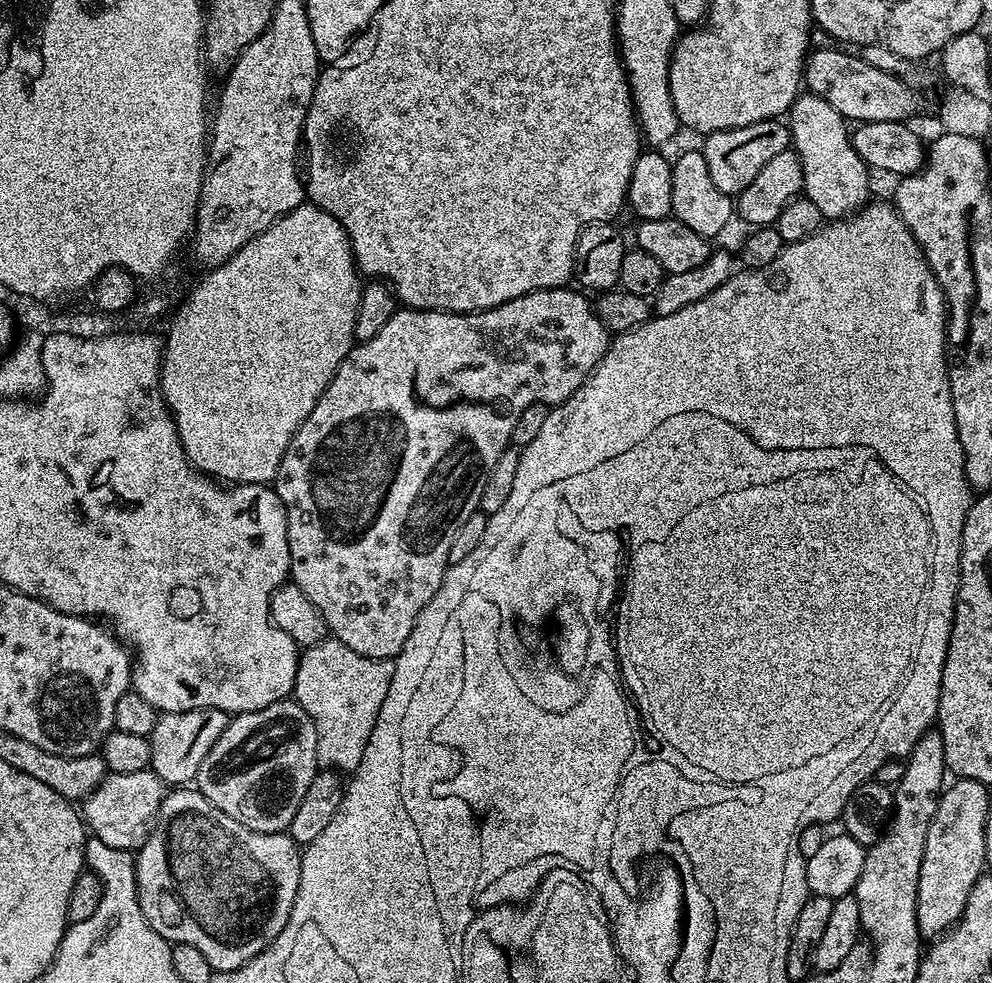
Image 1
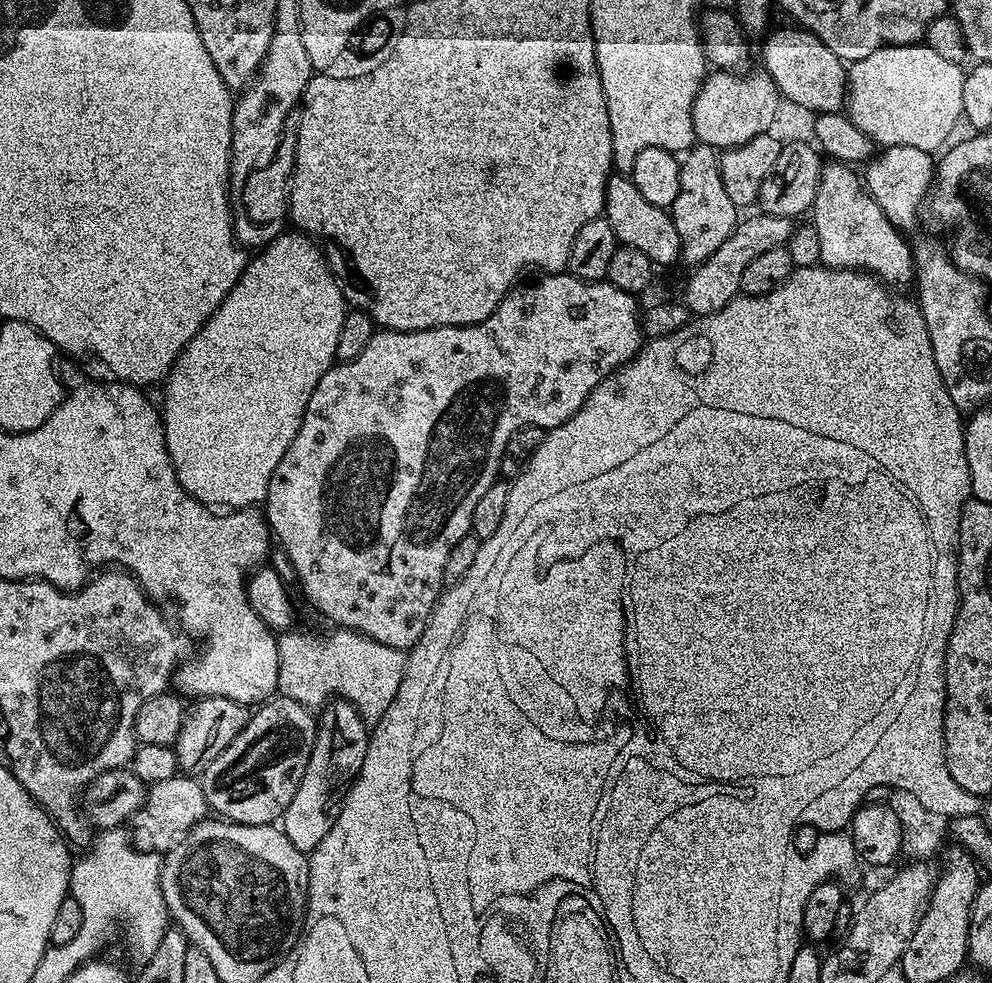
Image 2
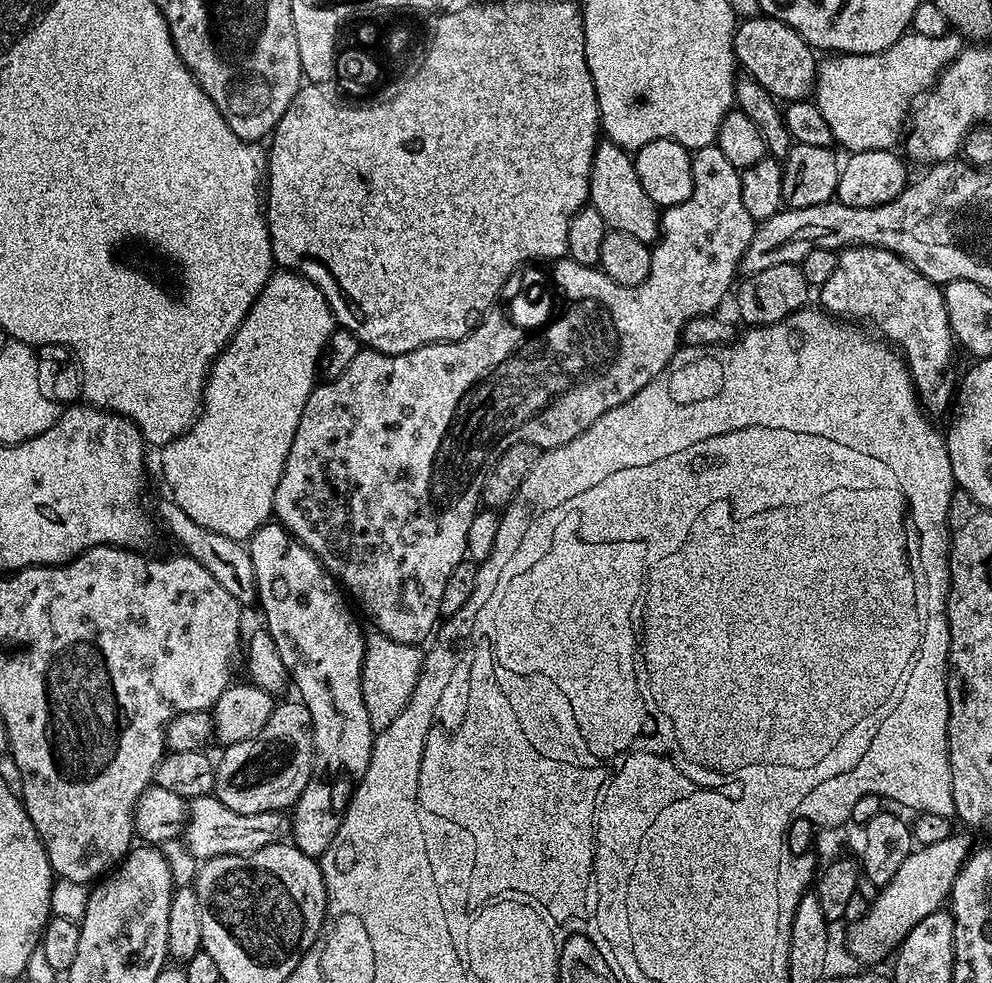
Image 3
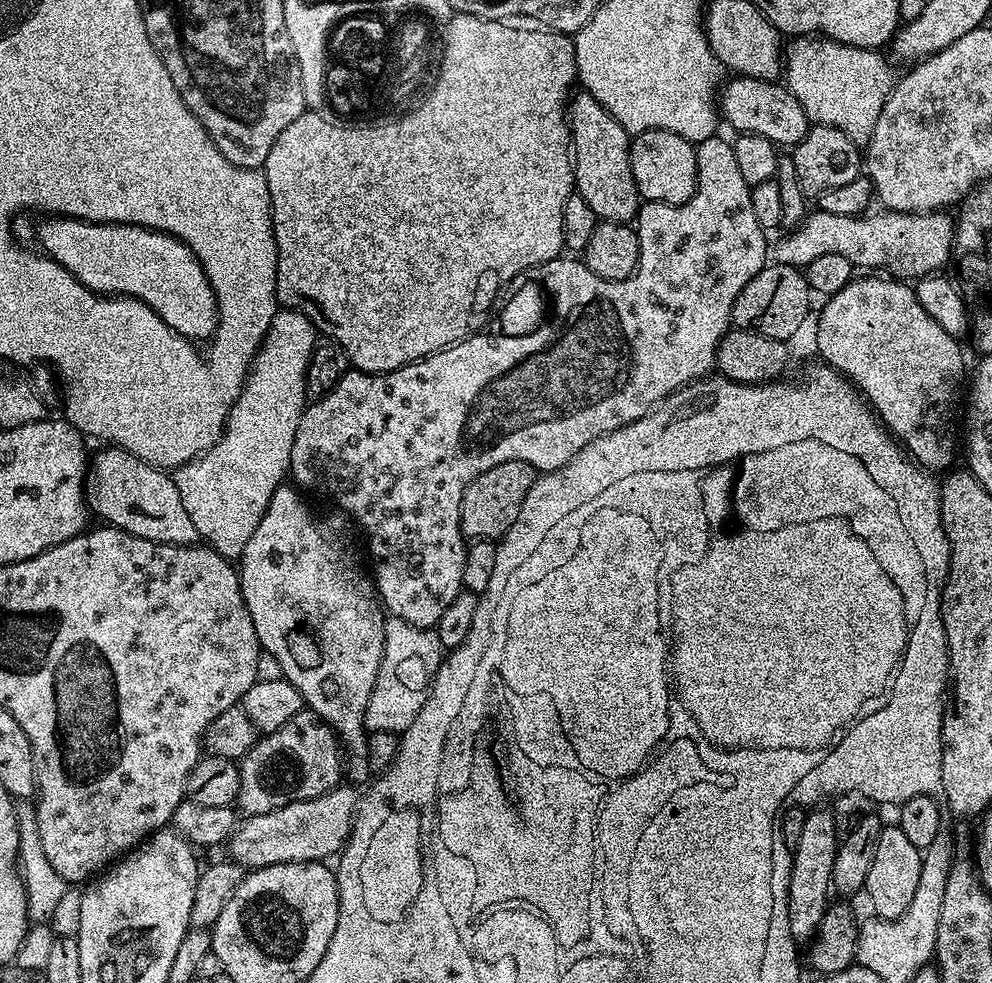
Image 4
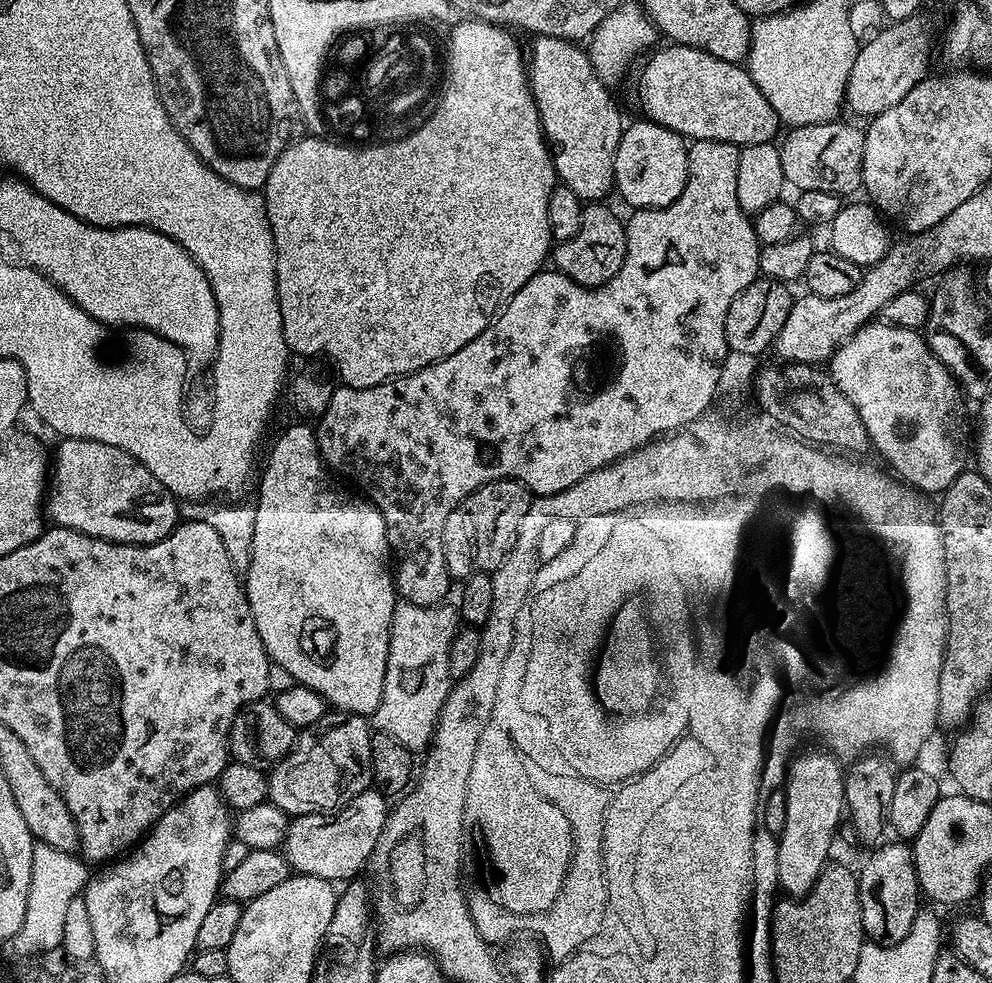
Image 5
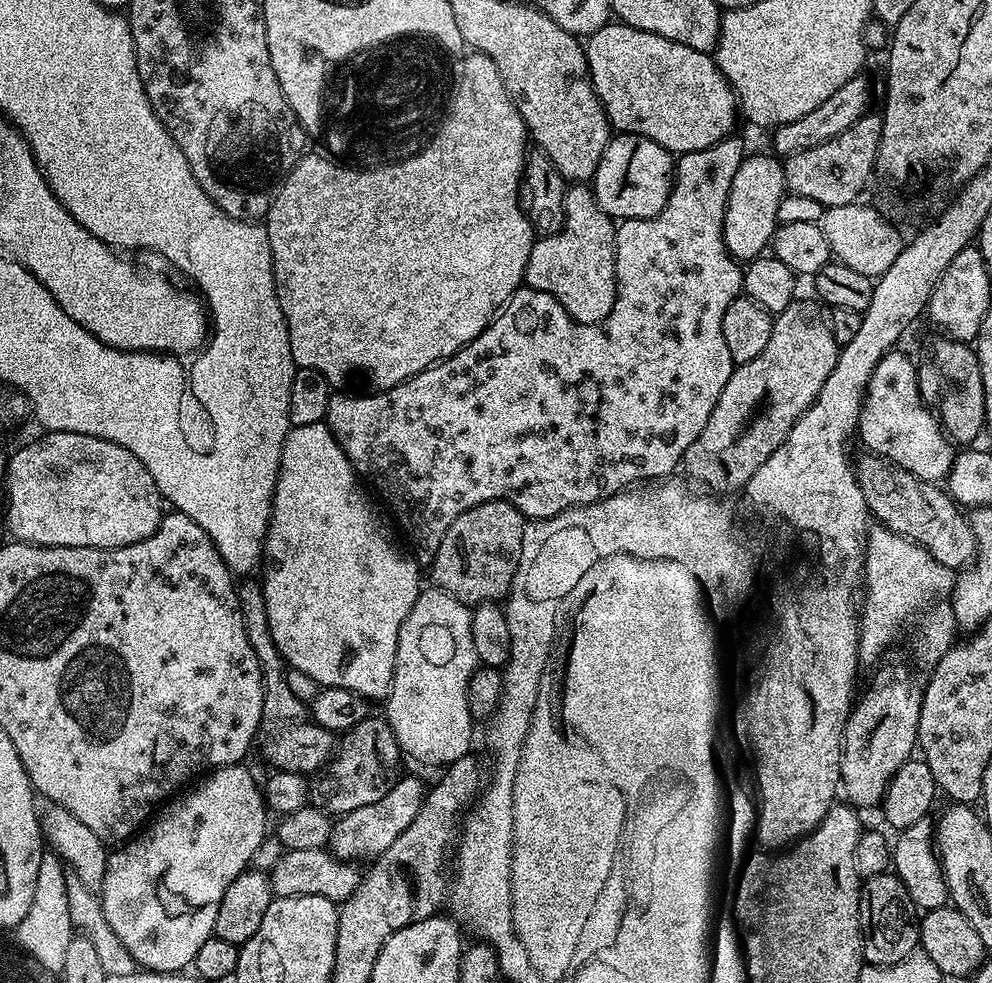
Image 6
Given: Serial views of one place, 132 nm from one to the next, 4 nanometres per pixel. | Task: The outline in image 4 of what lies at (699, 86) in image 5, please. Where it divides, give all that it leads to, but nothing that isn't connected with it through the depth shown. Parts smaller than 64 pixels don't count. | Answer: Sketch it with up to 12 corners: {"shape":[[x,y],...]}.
{"shape":[[737,75],[718,112],[733,133],[777,146],[810,127],[787,86]]}

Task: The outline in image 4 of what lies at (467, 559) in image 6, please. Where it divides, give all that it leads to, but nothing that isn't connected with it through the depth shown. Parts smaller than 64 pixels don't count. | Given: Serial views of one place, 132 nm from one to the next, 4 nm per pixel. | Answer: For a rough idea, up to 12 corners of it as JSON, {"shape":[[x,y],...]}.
{"shape":[[521,460],[490,466],[462,494],[461,533],[499,541],[537,479]]}

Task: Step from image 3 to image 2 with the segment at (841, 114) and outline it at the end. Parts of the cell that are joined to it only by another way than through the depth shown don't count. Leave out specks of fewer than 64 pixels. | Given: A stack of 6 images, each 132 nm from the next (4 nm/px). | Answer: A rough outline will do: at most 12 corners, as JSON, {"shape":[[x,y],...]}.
{"shape":[[888,44],[848,68],[846,114],[884,148],[936,154],[961,65]]}

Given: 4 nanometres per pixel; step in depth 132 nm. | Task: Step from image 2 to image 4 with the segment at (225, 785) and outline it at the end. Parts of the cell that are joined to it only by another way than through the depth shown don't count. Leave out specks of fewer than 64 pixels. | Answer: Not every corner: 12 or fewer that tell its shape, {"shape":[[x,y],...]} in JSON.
{"shape":[[311,710],[239,761],[248,816],[341,783],[342,745]]}

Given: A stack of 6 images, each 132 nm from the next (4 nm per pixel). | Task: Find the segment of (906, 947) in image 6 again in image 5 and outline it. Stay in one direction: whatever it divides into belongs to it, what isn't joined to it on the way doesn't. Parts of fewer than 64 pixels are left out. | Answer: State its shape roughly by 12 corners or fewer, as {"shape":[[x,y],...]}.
{"shape":[[907,843],[858,872],[864,934],[902,942],[922,908]]}

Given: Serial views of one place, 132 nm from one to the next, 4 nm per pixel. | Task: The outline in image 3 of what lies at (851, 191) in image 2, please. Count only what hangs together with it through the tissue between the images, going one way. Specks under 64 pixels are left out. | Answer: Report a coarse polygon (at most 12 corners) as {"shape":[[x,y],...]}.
{"shape":[[853,246],[818,304],[898,349],[929,417],[958,388],[944,289]]}

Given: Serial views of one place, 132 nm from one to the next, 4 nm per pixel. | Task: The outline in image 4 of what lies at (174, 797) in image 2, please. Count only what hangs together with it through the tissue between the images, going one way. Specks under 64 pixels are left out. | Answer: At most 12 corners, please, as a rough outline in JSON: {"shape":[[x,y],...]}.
{"shape":[[358,792],[248,816],[227,841],[245,869],[327,861],[352,832]]}

